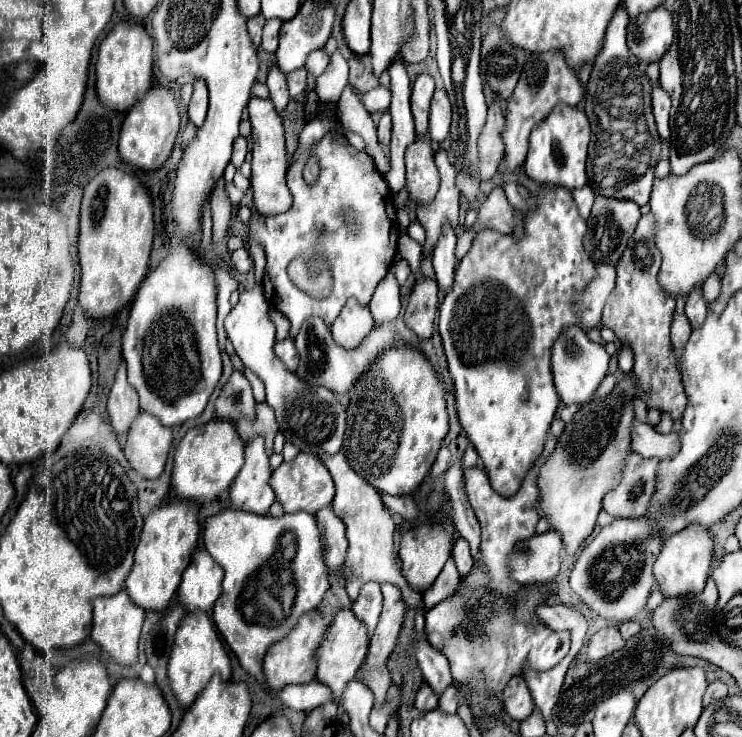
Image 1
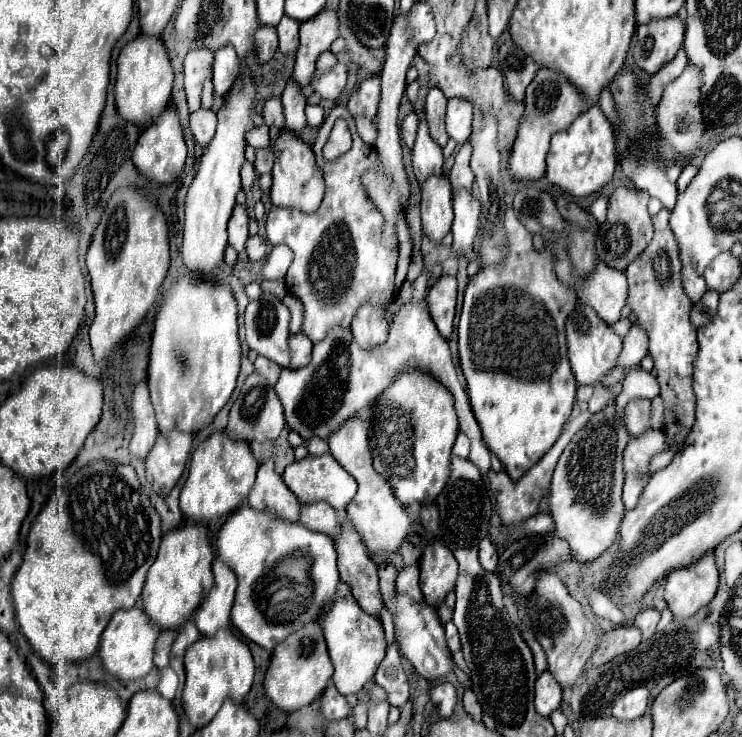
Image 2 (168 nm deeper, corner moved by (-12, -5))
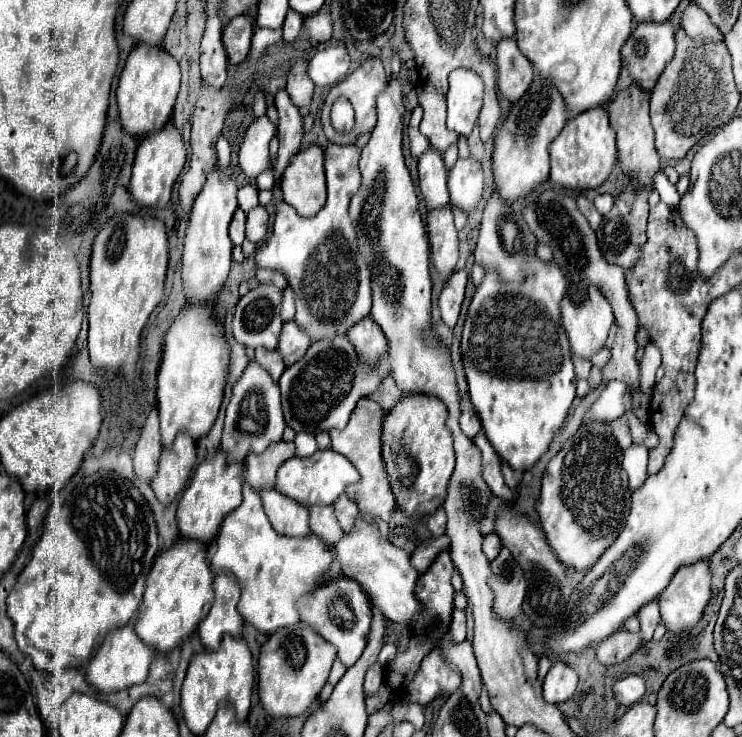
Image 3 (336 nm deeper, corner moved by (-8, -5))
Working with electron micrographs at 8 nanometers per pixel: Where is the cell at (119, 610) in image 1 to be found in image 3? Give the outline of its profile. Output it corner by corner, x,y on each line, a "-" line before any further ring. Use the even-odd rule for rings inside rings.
126,624
122,628
112,628
106,634
98,652
94,654
94,658
90,660
90,666
86,670
86,680
102,692
118,692
118,690
130,688
146,680
152,656
154,656
154,650
138,638
132,624

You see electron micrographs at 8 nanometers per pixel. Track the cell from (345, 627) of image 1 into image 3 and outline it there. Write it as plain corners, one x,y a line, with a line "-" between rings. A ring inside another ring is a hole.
330,578
324,586
320,586
320,590
314,590
312,594
300,598
300,616
304,624
314,628
338,650
338,658
346,668
350,668
362,656
370,632
372,614
368,612
368,596
356,580

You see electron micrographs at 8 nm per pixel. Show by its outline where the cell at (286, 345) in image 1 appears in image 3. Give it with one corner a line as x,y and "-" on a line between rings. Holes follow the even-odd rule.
286,322
282,328
282,334
280,334
278,352
282,354
284,364
292,366
306,354
310,344
312,344
310,336
296,322

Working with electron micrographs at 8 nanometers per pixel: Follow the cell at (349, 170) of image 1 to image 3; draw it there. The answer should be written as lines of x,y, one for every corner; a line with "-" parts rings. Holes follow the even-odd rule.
330,144
324,152
326,188
328,188
328,198
326,198
324,208
312,218
302,218
298,216
292,206
288,206
284,202
276,204
272,236
256,252
256,264
262,268
280,270
286,276
288,286
296,292
298,300
304,302
304,306
296,306
296,324
306,330
306,334
312,338
312,342
316,342
320,338
332,338
332,334
346,334
346,330
350,326
354,326
360,318
370,314
370,306
372,306
370,266
366,264
364,256
360,254
360,248
356,244
356,230
354,230
350,214
348,214
350,198
360,188
359,159
360,150
356,144
345,146

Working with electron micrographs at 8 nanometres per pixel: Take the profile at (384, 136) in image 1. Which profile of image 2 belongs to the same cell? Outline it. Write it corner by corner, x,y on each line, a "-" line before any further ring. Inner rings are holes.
410,112
404,122
402,122
402,140
408,148
414,146
414,140
416,140
416,126
418,126
418,114
416,112

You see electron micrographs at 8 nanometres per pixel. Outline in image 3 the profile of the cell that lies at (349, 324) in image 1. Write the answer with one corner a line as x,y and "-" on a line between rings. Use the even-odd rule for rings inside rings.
370,316
354,324
346,332
346,336
350,338
356,352
360,354
360,360
368,362
368,366
372,366
372,362
378,362
378,358
388,350
388,344
380,326
376,326
376,322
372,322

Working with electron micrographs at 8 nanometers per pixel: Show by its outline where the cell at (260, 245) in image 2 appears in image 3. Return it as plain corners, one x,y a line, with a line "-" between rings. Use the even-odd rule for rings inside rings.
256,206
246,220
246,238
254,244
260,244
268,232
268,214
262,206

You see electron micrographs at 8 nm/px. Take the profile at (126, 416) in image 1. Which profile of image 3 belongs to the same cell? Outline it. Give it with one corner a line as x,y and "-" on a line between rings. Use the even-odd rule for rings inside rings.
154,406
146,418
146,424
140,432
140,438
134,448
134,472
138,478
150,482
152,474
156,474
156,462
162,450
160,432
158,432
158,408

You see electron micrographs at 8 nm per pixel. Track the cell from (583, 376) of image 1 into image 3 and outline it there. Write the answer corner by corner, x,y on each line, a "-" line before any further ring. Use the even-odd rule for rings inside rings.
578,282
568,286
566,296
562,300
562,326
568,334
574,356
582,360
592,360
592,356
604,348
612,324
614,324
614,314
610,310
610,304
600,294
600,290
596,290
596,286
588,282

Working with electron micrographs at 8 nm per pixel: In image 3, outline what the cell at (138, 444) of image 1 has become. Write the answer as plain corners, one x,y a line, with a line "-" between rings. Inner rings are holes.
180,432
172,446
162,448
158,460
158,472
152,478
152,490
162,504
170,504
176,494
184,488
196,462
196,444
186,434

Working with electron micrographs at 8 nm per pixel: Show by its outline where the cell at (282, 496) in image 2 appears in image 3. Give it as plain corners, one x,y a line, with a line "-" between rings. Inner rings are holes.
266,488
258,492
262,498
262,506
270,524
278,534
284,536
304,536
310,532
308,528
308,508
298,504
292,498
286,498
282,492
274,488

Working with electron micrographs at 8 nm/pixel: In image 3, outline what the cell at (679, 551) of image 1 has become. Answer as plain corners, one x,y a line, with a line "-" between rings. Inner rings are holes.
700,560
696,564
690,566
682,566
670,580
670,584
664,588
664,592
658,596
660,602
660,614
662,614
662,622
668,626
670,632
682,632
682,630
690,630
700,618
702,612
710,600
712,592
710,592
710,570
708,570
708,562

